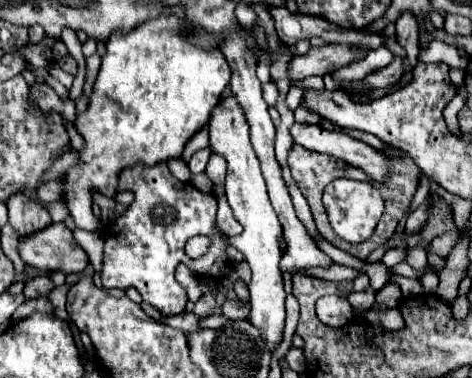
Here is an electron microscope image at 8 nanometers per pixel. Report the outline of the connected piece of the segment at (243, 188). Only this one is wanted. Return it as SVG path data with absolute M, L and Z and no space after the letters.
M234 95L224 97L216 105L216 109L212 111L210 123L208 123L208 133L210 133L212 153L222 155L228 163L228 173L226 173L226 183L224 183L228 205L230 205L234 217L244 225L244 231L238 237L229 238L221 233L222 237L230 241L226 253L234 264L246 259L252 269L252 281L248 285L250 305L252 305L250 323L260 329L262 339L266 341L268 349L274 351L282 339L284 299L286 299L284 285L282 285L282 273L278 267L280 257L282 257L282 247L280 247L282 227L280 227L278 217L276 217L272 203L268 199L266 183L260 173L260 163L258 163L258 157L254 155L254 149L250 143L250 127L248 127L246 115L244 115L240 103L234 99Z

